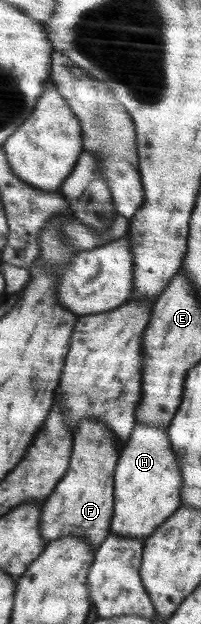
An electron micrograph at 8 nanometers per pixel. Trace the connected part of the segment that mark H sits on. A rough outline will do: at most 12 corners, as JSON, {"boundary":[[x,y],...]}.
{"boundary":[[137,423],[110,533],[146,539],[181,508],[168,428]]}

